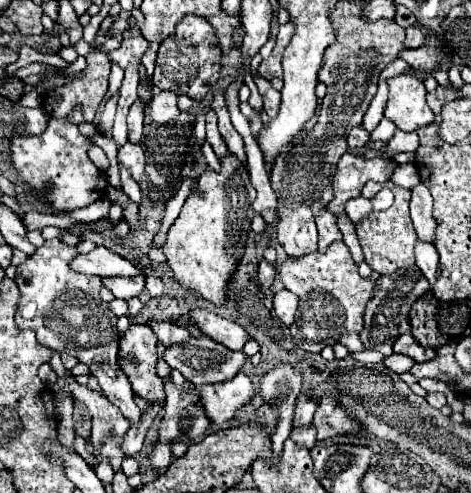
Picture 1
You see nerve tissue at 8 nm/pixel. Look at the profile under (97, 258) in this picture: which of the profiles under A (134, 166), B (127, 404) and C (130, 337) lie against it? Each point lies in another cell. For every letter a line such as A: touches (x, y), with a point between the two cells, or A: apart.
A: apart
B: touches (83, 272)
C: apart

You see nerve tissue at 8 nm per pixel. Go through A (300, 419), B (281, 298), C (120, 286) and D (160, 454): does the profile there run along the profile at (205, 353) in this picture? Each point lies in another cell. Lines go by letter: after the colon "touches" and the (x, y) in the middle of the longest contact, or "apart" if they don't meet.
A: apart
B: apart
C: apart
D: touches (183, 383)

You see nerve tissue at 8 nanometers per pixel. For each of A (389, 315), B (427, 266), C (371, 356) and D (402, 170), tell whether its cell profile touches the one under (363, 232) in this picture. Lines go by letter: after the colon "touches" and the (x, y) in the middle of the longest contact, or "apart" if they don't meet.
A: touches (397, 269)
B: touches (414, 251)
C: apart
D: touches (399, 185)

